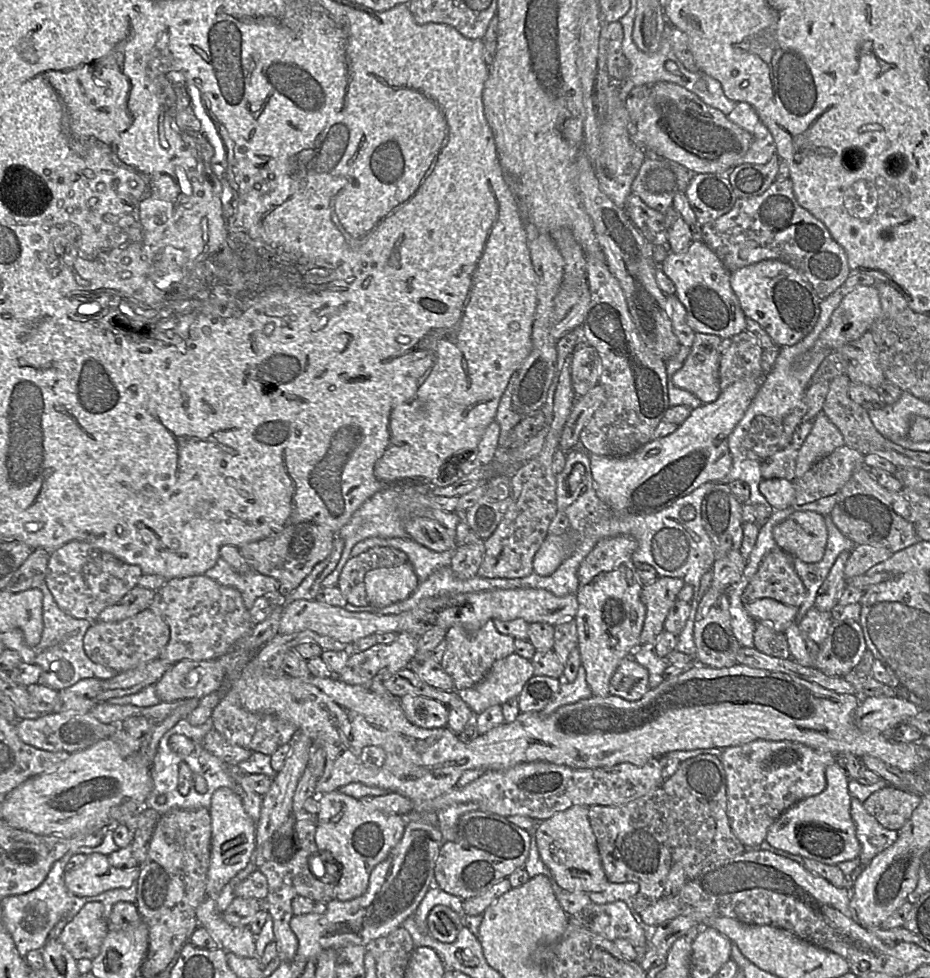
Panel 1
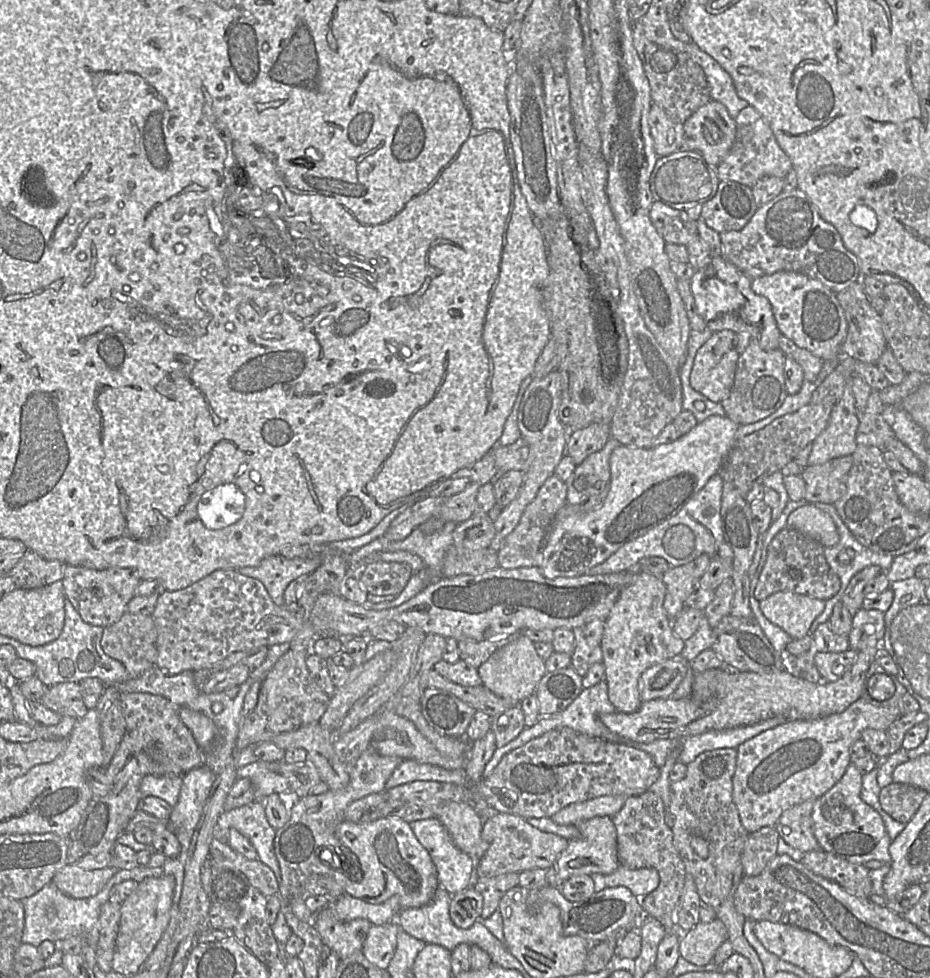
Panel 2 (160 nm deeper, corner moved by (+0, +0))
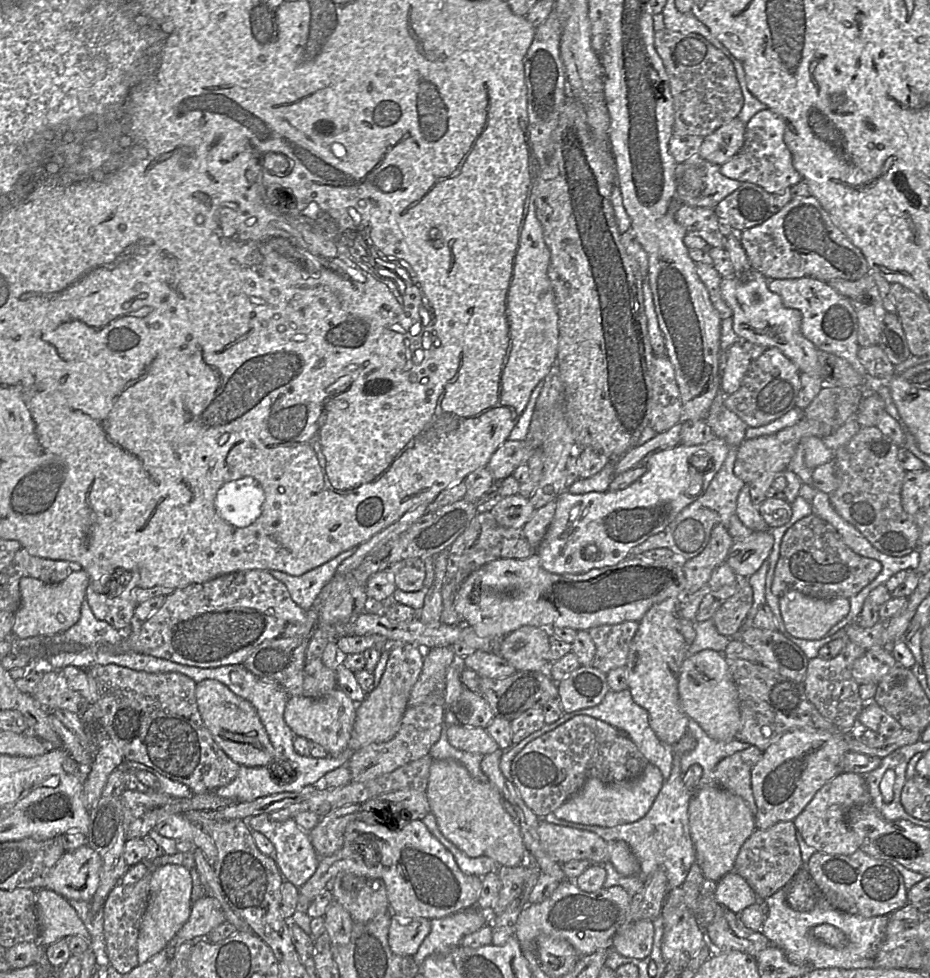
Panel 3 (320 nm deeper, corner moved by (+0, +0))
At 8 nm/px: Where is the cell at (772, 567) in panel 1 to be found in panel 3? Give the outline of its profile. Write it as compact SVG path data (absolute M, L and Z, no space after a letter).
M811 514L797 521L784 534L771 592L778 597L797 591L814 598L849 599L870 584L881 570L879 561L855 553L833 525Z

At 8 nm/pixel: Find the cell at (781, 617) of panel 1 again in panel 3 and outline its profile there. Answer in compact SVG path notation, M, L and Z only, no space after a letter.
M790 591L779 597L780 612L787 631L796 638L819 640L827 636L828 631L850 611L850 601L845 598L821 599Z

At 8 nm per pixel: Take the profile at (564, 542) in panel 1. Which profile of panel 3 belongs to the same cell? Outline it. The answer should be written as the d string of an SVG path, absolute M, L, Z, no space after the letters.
M714 437L709 442L694 446L686 446L678 444L672 449L659 451L653 453L645 460L647 467L646 472L634 483L627 488L618 491L606 491L606 492L590 492L586 494L571 494L564 491L557 498L557 508L554 517L545 533L545 536L538 548L538 555L543 569L552 574L565 575L565 574L583 574L587 573L592 569L600 569L603 567L614 566L619 562L627 559L630 551L646 541L649 537L662 532L674 519L675 517L689 504L698 499L707 489L709 483L720 470L725 458L730 450L730 446L722 439Z

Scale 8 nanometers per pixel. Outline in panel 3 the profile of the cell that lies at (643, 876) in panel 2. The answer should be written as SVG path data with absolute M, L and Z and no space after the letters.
M685 734L674 746L673 764L669 778L667 778L649 811L640 819L634 822L619 824L613 827L602 827L596 825L578 824L562 819L558 819L550 813L541 818L542 821L580 830L593 832L606 841L625 841L636 856L640 864L640 871L633 876L623 876L616 871L609 862L603 864L606 871L604 888L620 886L625 889L630 896L635 895L644 886L647 879L658 868L664 868L668 879L668 891L680 886L691 867L696 862L696 852L690 837L688 807L695 791L685 787L680 770L680 759L695 747L695 739L689 734Z

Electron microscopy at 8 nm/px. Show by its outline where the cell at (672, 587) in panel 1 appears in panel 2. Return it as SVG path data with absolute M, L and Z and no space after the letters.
M701 554L695 560L685 565L672 567L661 575L666 586L664 608L671 620L674 620L685 609L686 599L698 584L711 560L709 555Z

